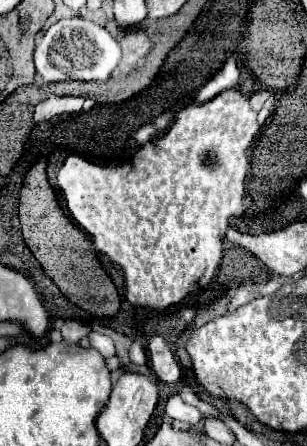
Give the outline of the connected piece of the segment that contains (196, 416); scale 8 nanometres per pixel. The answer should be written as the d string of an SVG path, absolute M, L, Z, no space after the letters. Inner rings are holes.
M178 393L166 401L166 415L172 417L172 420L188 421L192 427L196 427L202 417L202 413L194 405L188 405Z

